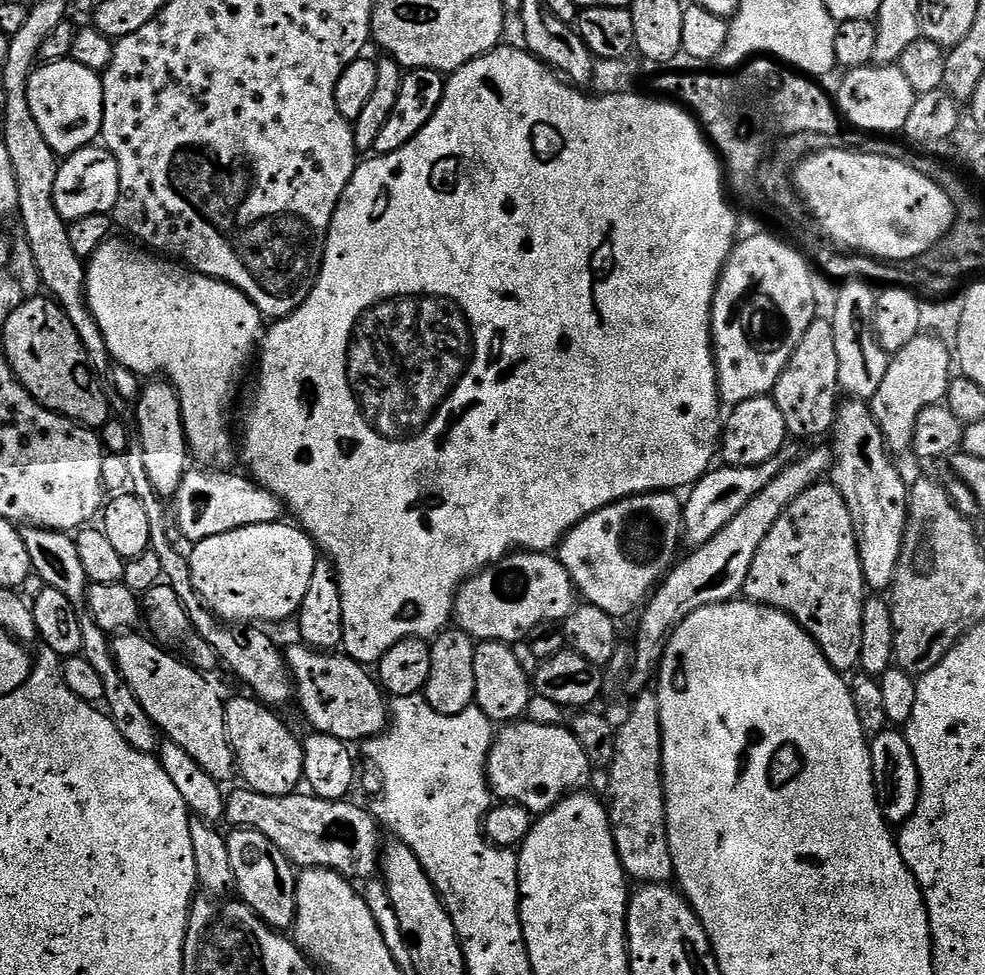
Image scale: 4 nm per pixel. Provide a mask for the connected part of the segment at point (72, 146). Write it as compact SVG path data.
M69 58L53 64L41 63L28 79L28 97L30 114L34 114L42 135L46 142L50 142L50 150L54 150L57 157L72 156L100 136L104 117L104 82L77 60Z

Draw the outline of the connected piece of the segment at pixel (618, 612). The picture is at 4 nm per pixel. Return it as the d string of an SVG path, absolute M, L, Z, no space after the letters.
M675 491L643 492L641 496L627 496L625 500L614 502L590 514L581 524L565 534L558 545L558 559L562 566L566 566L579 595L587 603L606 610L606 614L623 618L630 615L636 607L639 609L649 599L650 593L672 571L681 555L684 505L681 497L676 496L679 495Z

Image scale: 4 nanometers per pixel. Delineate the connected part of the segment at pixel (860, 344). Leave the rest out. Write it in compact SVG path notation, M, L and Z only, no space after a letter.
M848 282L836 296L836 309L830 313L834 342L838 350L840 387L849 397L871 401L888 373L890 354L876 336L877 289L867 282Z

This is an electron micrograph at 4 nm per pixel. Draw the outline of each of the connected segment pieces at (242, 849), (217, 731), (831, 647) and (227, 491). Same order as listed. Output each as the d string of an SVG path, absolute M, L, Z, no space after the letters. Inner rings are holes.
M236 828L227 833L230 865L236 879L235 891L239 899L250 905L272 928L288 930L296 923L297 869L291 860L253 828Z
M140 634L117 635L112 640L112 651L116 653L120 672L134 690L138 702L142 702L146 714L150 714L161 733L182 746L182 750L186 750L206 774L221 782L227 782L232 775L235 777L238 769L224 721L225 697L216 693L207 675L197 672L183 659L175 660L172 657L175 655L157 644L155 639L136 635Z
M817 482L784 509L754 554L743 595L793 616L816 639L837 672L860 668L866 585L852 512L835 484Z
M189 470L182 478L182 486L178 486L174 497L174 524L188 542L214 538L218 534L230 534L230 530L238 530L246 526L262 526L263 524L279 524L285 519L286 509L274 493L256 483L247 475L234 476L232 472L220 473L216 470Z

